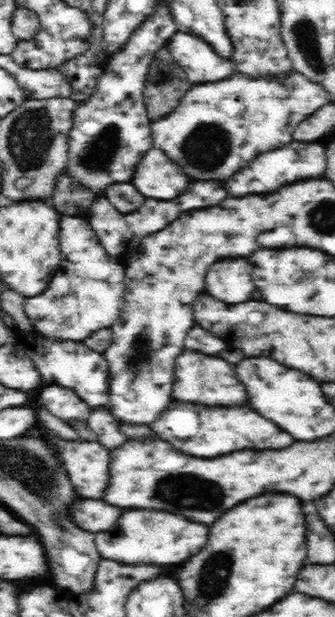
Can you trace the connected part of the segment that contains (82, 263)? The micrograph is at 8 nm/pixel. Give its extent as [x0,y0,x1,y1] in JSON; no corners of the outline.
[25,215,125,341]

